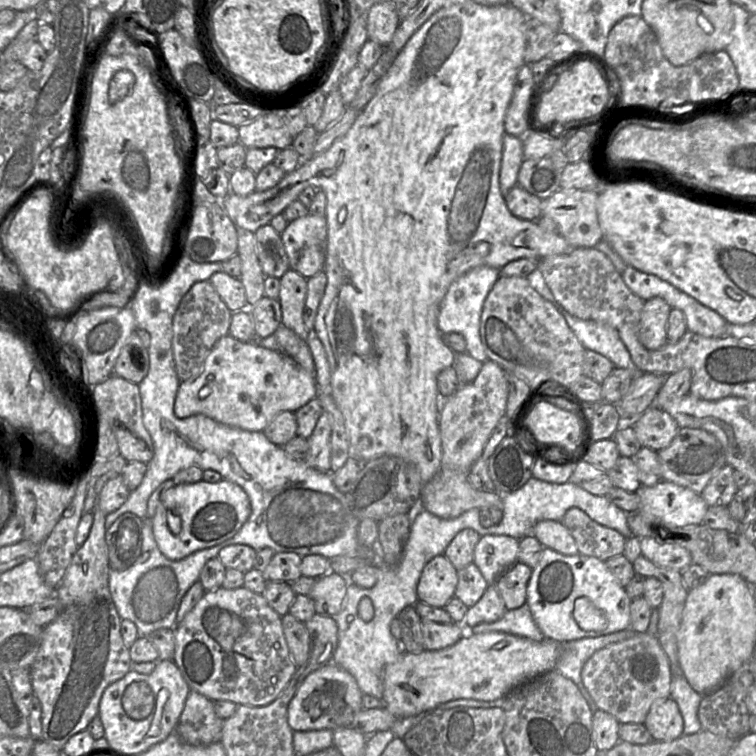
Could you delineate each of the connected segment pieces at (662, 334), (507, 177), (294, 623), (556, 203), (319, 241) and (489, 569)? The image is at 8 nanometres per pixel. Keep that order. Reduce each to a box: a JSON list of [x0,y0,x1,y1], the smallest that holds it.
[[638,297,671,350],[499,129,523,199],[281,613,310,667],[541,189,603,247],[281,214,327,279],[473,534,519,584]]

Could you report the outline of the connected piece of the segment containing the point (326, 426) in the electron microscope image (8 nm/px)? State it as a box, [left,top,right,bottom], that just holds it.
[305,410,331,472]

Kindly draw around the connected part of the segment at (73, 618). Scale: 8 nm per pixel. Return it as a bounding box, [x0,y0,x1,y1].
[30,507,131,751]

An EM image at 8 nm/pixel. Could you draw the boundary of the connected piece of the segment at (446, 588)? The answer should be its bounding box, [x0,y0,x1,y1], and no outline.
[417,554,457,608]

